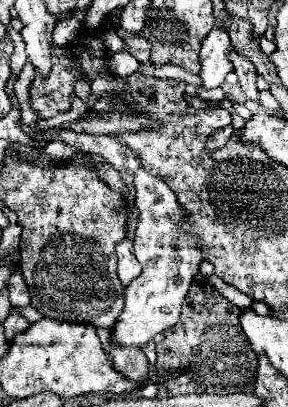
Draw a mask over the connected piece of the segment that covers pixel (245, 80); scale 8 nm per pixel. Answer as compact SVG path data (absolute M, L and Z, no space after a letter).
M232 52L232 64L234 64L234 72L238 74L238 80L240 80L240 86L242 86L242 92L250 98L250 100L258 100L258 88L256 88L256 70L252 66L250 60L238 56L236 52Z

